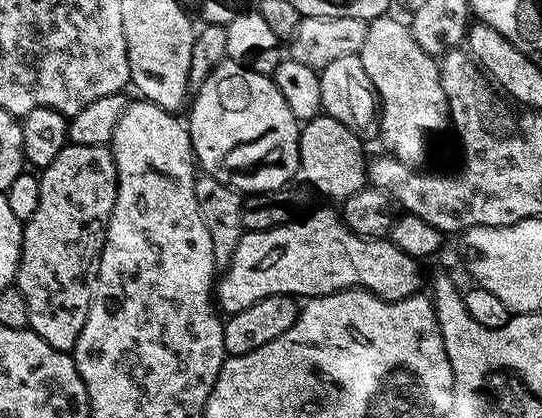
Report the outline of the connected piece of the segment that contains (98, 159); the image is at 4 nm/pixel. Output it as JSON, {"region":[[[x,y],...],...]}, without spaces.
{"region":[[[68,142],[49,162],[49,166],[42,169],[39,176],[41,198],[37,198],[37,210],[23,224],[23,249],[19,255],[19,270],[17,286],[21,294],[25,294],[25,306],[29,306],[29,327],[32,332],[45,332],[47,324],[47,296],[57,296],[57,268],[69,268],[73,258],[73,236],[79,234],[79,218],[81,218],[81,202],[91,202],[91,178],[111,178],[117,176],[117,166],[110,147],[81,146]]]}

